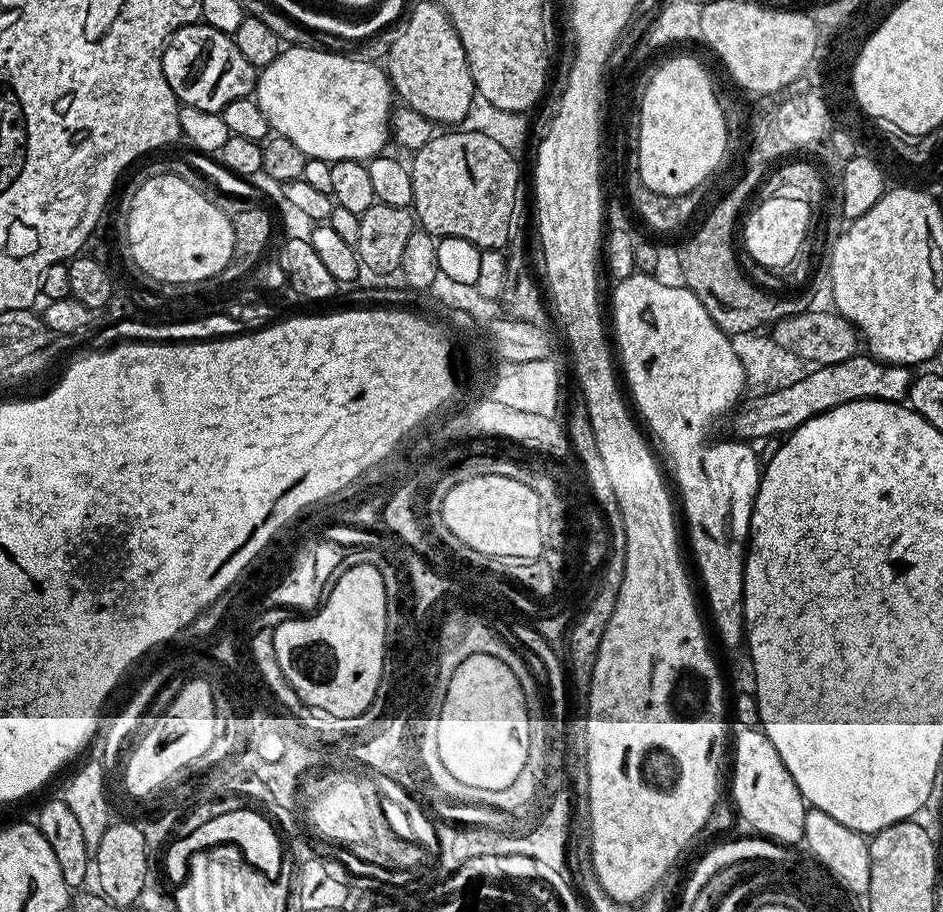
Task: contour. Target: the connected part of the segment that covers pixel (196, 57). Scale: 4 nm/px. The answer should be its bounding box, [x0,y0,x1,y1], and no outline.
[162,22,258,112]

